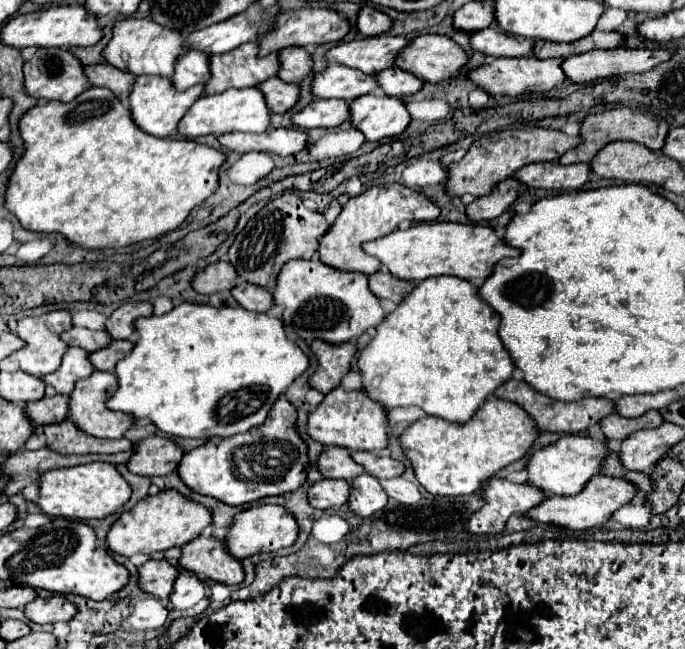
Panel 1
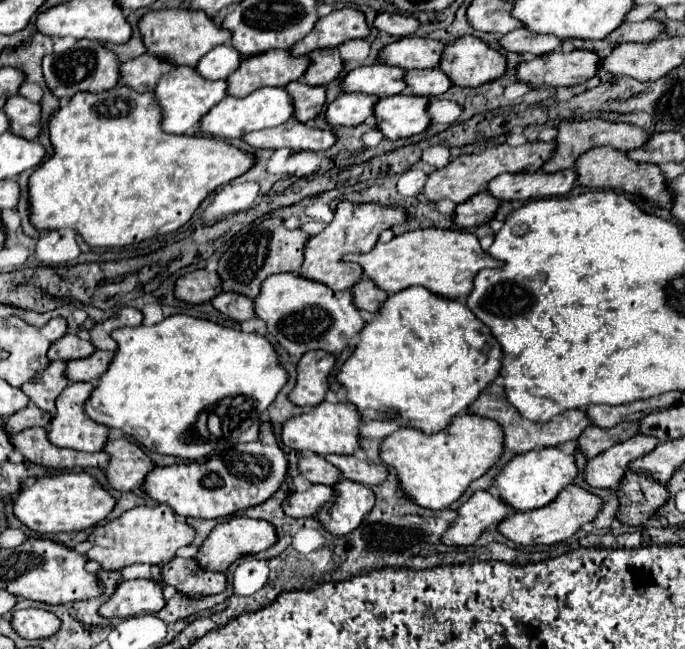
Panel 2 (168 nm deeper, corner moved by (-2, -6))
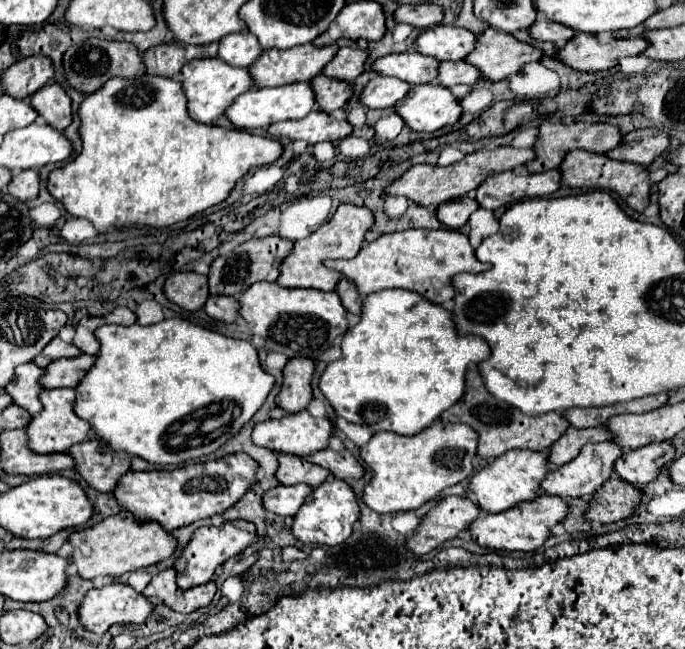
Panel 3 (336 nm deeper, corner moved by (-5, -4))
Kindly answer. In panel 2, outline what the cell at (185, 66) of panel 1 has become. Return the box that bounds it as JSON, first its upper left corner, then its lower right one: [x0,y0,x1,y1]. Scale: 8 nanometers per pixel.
[196,44,242,80]

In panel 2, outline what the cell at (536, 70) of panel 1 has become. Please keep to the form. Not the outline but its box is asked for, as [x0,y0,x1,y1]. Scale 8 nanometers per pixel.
[518,50,600,86]

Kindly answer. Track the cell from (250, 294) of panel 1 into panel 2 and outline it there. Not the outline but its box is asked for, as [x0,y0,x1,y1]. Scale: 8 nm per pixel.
[210,292,256,322]

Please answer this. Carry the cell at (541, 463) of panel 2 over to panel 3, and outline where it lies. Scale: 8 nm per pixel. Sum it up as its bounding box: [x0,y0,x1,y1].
[469,450,551,512]

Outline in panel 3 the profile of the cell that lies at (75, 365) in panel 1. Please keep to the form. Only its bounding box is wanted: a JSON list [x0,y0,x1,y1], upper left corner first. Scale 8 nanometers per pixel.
[5,364,45,416]

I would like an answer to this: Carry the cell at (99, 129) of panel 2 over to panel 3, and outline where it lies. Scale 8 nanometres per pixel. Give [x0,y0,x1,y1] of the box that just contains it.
[47,74,281,234]

